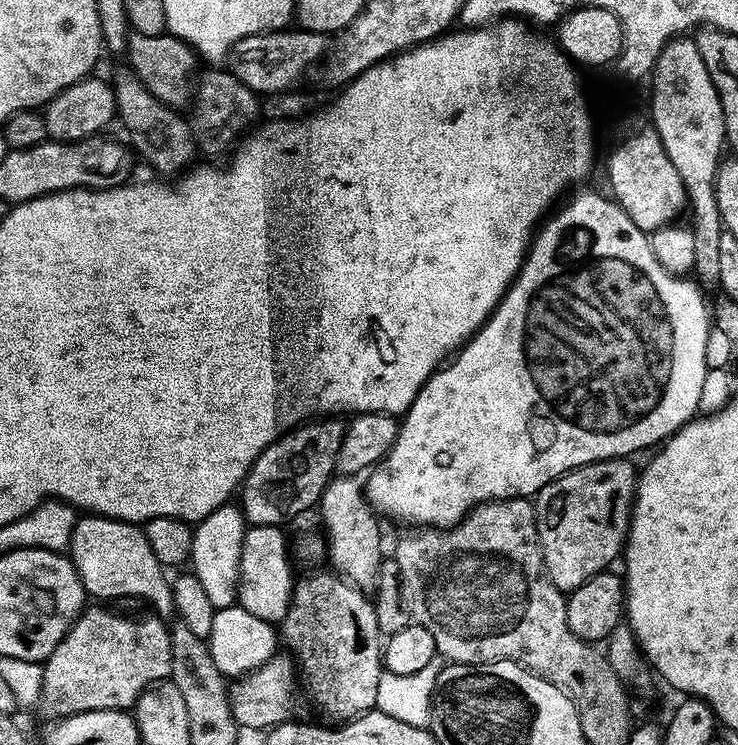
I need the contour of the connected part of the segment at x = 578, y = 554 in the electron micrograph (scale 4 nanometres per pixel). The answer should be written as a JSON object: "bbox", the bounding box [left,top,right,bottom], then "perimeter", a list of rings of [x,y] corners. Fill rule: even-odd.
{"bbox":[536,458,638,594],"perimeter":[[[628,458],[615,460],[595,460],[581,468],[563,472],[556,480],[552,480],[536,493],[536,525],[538,538],[542,546],[544,568],[548,572],[550,582],[565,594],[572,592],[582,582],[594,578],[594,574],[611,569],[623,553],[624,543],[628,541],[628,527],[632,521],[632,502],[636,498],[636,481],[638,468]]]}

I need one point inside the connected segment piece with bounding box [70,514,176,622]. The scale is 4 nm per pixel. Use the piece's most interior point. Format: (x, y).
(112, 558)

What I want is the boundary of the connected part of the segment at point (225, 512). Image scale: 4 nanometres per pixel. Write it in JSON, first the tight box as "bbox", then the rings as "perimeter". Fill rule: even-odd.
{"bbox":[190,502,246,608],"perimeter":[[[229,502],[212,511],[193,529],[190,568],[198,582],[205,588],[212,606],[230,608],[235,605],[238,566],[241,562],[242,538],[246,531],[244,513],[239,505]]]}

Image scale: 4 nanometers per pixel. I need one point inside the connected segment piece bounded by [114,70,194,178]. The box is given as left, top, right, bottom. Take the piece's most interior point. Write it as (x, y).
(160, 134)

